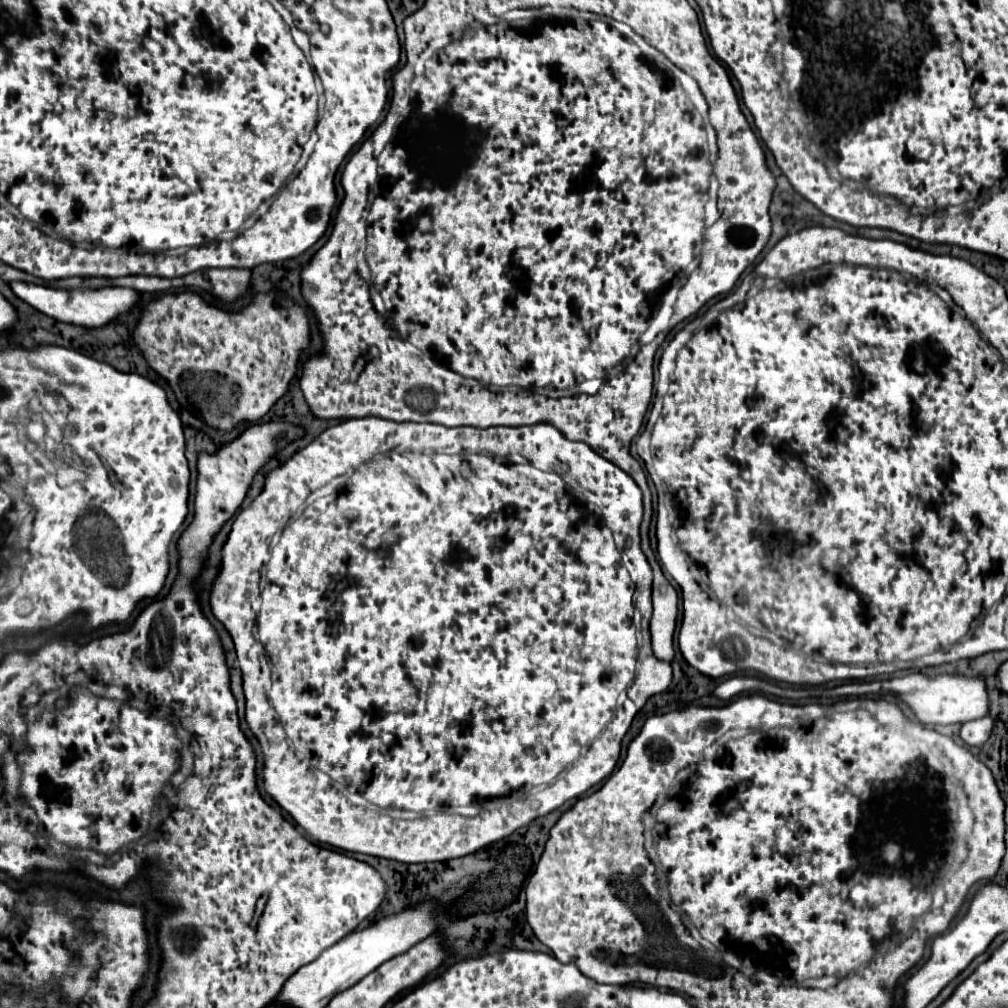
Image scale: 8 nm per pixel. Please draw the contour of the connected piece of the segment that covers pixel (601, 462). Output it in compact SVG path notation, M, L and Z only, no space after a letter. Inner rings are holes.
M366 417L366 419L348 419L340 425L328 427L324 433L320 433L318 439L314 439L308 447L301 449L288 449L286 447L279 455L282 457L282 467L274 469L270 475L262 475L262 481L266 485L262 485L264 491L258 497L248 497L244 500L242 511L228 521L216 535L209 549L208 559L203 569L201 579L203 583L202 601L206 601L208 609L200 605L204 615L206 611L214 613L214 617L218 621L222 621L222 625L228 629L232 641L234 641L234 649L236 649L236 659L238 659L238 667L242 671L242 681L244 681L244 693L242 689L242 681L230 682L230 689L237 703L237 713L240 720L242 731L248 737L250 743L254 747L256 753L257 766L256 774L262 774L264 763L264 787L268 791L268 795L272 795L272 799L292 815L292 819L304 827L314 841L318 843L328 843L334 847L340 847L344 851L352 851L352 853L366 853L366 855L374 855L374 857L384 857L384 859L394 859L394 861L402 861L402 863L426 863L426 861L446 861L446 859L454 859L454 857L464 857L468 853L474 853L494 841L500 841L508 835L512 835L516 829L528 825L530 821L534 821L536 817L548 815L550 811L558 809L562 803L566 803L568 799L578 797L580 793L588 791L592 785L600 783L604 777L608 777L618 759L620 759L620 741L624 737L624 733L628 731L634 715L644 707L646 699L650 695L656 695L660 691L666 691L670 681L672 681L672 667L670 663L654 657L651 646L651 635L649 630L650 620L652 616L652 569L644 557L644 553L640 551L640 521L642 521L642 491L638 489L638 485L632 481L632 477L628 473L624 473L622 469L618 469L616 465L612 465L610 461L602 459L600 455L596 455L588 445L580 443L580 441L568 441L558 429L554 429L552 425L546 423L538 423L538 425L530 425L530 427L490 427L490 429L474 429L470 426L461 426L448 428L439 424L432 423L415 423L380 419L380 417ZM516 791L519 795L526 794L524 799L516 799Z

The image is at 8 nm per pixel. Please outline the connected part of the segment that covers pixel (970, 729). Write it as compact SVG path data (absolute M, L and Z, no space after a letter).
M990 717L968 721L960 729L960 737L968 745L984 745L984 741L988 741L988 737L992 733L992 727L994 727L994 721Z

